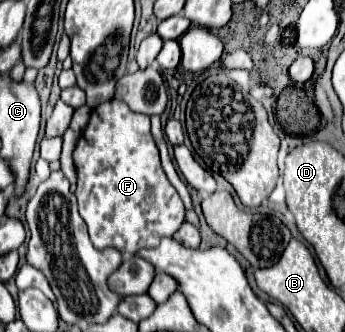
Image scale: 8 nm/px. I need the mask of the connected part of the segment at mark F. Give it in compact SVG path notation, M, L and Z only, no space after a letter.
M114 98L92 110L90 122L74 150L74 164L78 172L78 210L88 226L90 240L98 250L116 248L122 254L134 256L142 248L158 246L160 238L174 236L186 220L184 204L162 170L160 154L150 132L150 118L146 114L136 114L128 110L124 102Z

